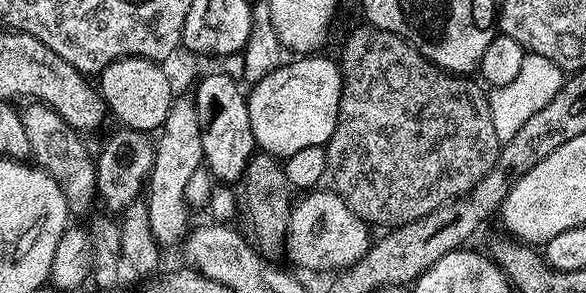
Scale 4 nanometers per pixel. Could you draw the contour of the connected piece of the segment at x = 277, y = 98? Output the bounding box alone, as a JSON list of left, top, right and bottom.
[247,55,344,159]

